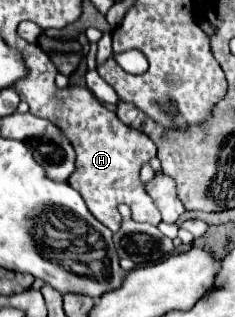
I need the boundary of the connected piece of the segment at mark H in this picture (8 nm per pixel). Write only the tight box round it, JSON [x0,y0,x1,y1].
[16,61,162,233]

